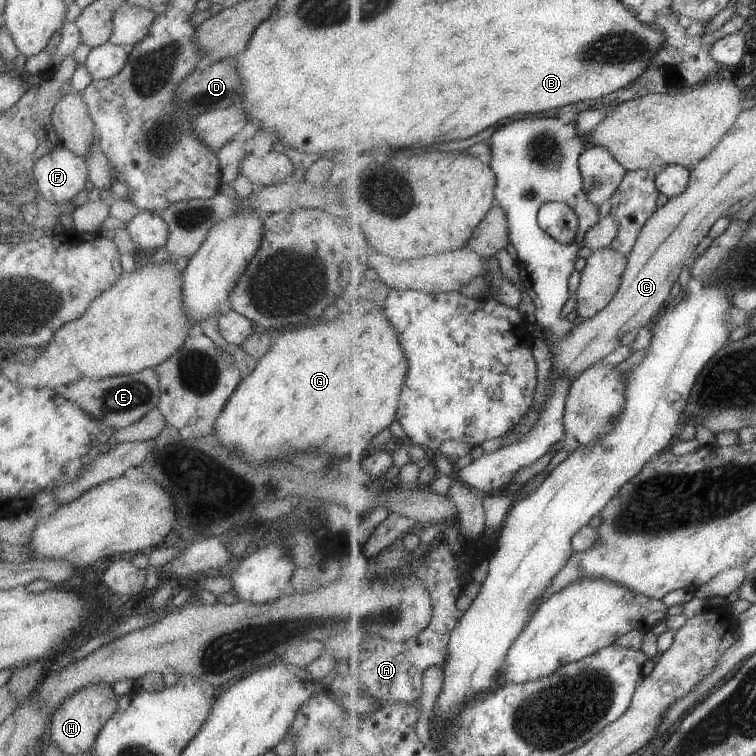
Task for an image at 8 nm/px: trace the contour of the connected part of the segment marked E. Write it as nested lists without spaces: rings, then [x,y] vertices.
[[[153,369],[140,370],[136,373],[107,377],[101,380],[81,378],[77,382],[59,385],[52,389],[59,396],[75,402],[77,408],[89,412],[89,416],[107,424],[109,428],[113,428],[115,431],[137,422],[151,408],[155,408],[159,400],[157,374],[153,372]]]

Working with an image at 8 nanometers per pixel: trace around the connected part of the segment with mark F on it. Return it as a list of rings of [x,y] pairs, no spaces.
[[[57,146],[40,156],[32,166],[33,180],[45,202],[69,202],[87,182],[87,166],[82,156]]]

